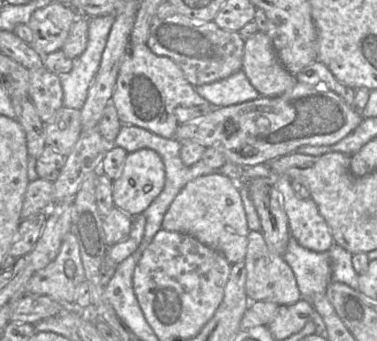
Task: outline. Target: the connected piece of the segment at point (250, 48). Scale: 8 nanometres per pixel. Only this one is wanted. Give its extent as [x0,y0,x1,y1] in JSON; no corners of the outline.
[242,32,297,97]

